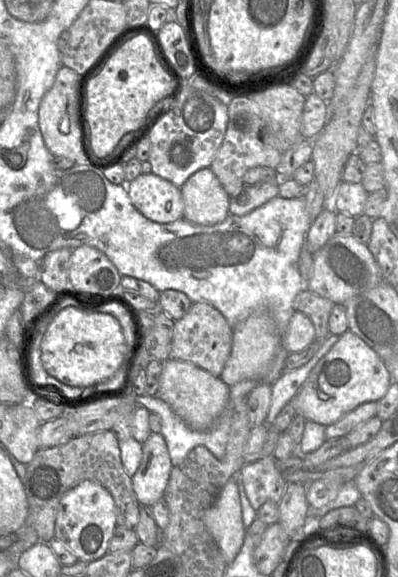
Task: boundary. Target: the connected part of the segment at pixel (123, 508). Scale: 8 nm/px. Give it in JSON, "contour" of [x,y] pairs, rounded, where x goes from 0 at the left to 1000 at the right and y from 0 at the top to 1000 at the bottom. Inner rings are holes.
{"contour":[[[279,745],[188,756],[163,769],[95,778],[65,811],[60,846],[73,887],[63,908],[85,913],[103,939],[123,941],[136,932],[156,860],[216,832],[251,839],[281,858],[291,879],[291,912],[337,917],[344,910],[349,870],[329,828],[309,809],[296,763]]]}

